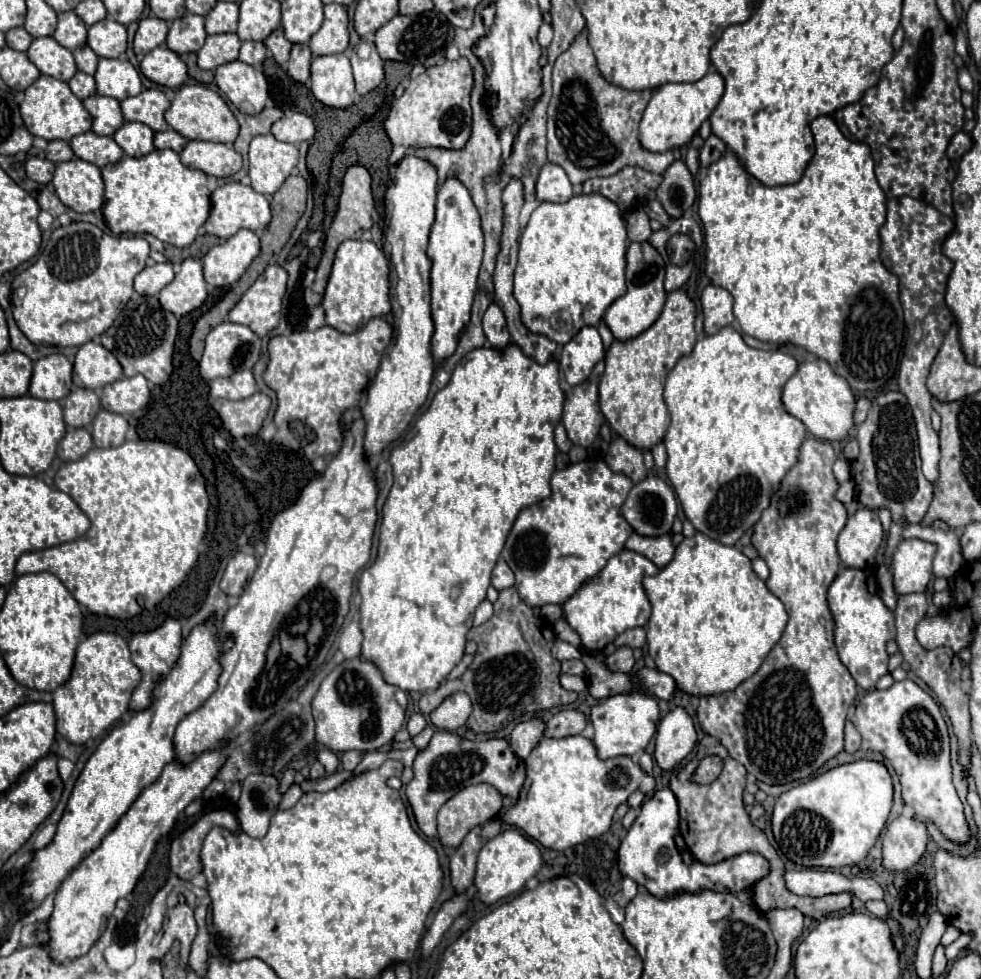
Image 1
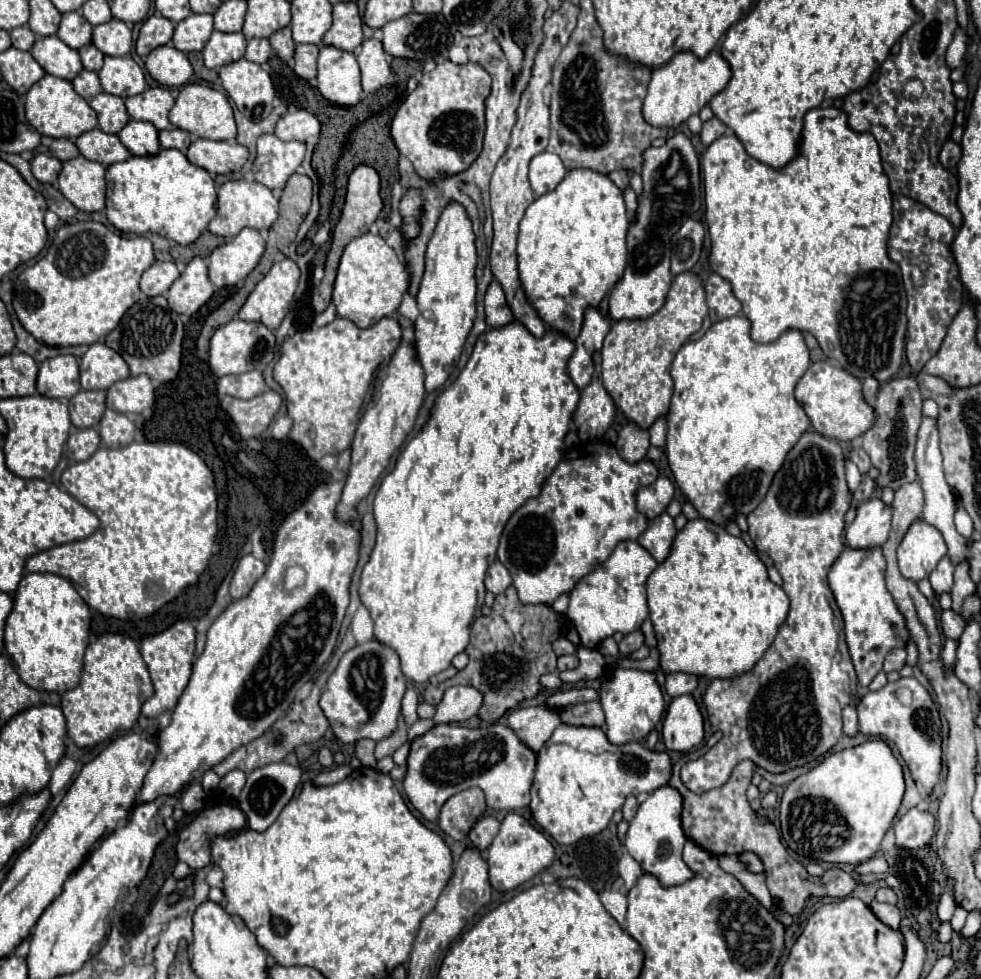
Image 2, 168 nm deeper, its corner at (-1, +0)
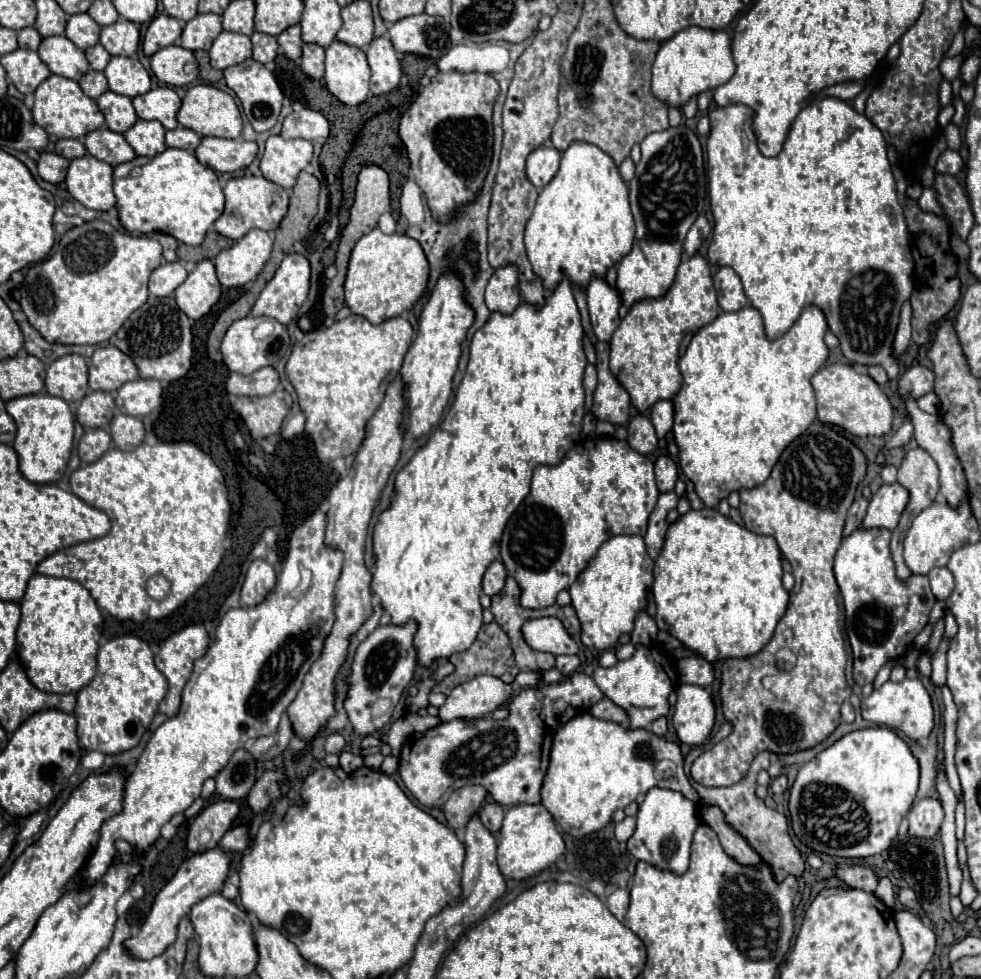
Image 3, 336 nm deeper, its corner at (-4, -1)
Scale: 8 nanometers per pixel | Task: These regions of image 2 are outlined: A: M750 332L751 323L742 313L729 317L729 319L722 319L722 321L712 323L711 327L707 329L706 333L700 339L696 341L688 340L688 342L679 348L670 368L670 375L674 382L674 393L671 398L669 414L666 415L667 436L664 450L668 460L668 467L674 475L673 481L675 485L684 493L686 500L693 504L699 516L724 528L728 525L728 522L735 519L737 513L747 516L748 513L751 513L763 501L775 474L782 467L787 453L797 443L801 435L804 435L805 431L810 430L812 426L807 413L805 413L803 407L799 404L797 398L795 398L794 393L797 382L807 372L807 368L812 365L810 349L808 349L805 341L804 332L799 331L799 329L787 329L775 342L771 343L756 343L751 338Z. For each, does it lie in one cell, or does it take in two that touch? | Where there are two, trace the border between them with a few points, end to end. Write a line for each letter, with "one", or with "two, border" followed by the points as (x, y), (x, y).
A: one

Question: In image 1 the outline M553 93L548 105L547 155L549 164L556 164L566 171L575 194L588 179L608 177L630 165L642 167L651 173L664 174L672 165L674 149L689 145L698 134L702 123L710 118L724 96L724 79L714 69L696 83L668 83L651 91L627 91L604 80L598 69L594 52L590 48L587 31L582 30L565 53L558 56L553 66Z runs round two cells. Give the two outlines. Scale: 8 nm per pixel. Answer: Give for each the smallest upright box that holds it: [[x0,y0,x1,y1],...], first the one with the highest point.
[[547,30,674,194],[638,68,724,153]]

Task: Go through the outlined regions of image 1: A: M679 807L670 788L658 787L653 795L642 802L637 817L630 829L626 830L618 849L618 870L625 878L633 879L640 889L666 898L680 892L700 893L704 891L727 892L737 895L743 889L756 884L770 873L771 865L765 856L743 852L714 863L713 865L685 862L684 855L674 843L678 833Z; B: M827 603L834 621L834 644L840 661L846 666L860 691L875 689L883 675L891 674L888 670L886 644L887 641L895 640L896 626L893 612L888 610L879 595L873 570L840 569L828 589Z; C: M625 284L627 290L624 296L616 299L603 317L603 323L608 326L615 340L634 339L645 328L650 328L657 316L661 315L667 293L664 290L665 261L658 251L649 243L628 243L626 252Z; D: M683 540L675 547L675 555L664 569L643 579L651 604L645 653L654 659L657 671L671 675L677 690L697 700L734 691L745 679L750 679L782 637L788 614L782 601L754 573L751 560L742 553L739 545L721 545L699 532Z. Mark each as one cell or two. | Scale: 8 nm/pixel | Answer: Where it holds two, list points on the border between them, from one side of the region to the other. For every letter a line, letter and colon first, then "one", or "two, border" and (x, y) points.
A: one
B: one
C: one
D: one

